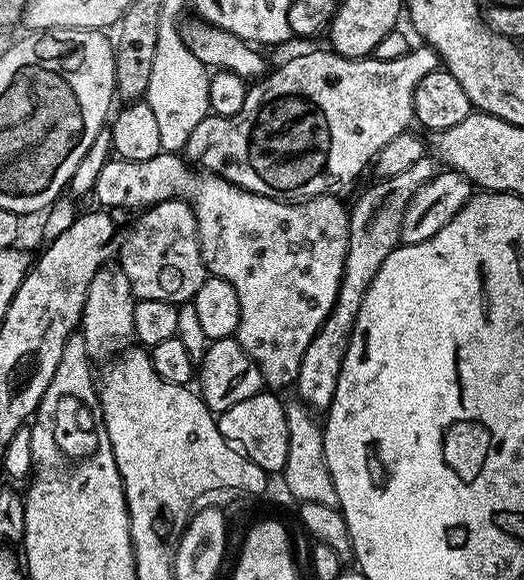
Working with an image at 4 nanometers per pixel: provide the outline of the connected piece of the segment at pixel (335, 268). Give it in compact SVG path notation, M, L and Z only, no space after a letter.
M162 153L147 161L110 158L100 170L92 194L97 195L101 202L98 204L105 209L148 209L154 203L168 199L182 199L188 203L197 215L201 256L206 272L231 281L231 285L235 285L235 293L239 293L239 325L235 336L239 345L243 345L245 352L259 365L261 375L270 388L292 388L296 384L303 355L307 353L315 333L319 333L323 321L327 321L343 281L349 249L350 208L344 207L336 194L317 195L300 203L286 203L284 199L272 199L245 191L218 175L202 173L177 153Z

